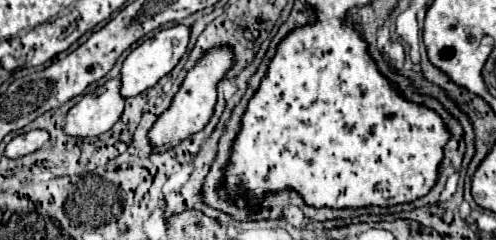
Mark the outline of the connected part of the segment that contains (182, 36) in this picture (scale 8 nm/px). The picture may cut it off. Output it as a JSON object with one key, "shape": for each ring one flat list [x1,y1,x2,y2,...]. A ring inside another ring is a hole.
{"shape":[[176,24,176,26,170,26,170,28,158,30,156,34,152,34,150,38,146,38,124,60,124,66,122,66,122,88,120,88,122,96,124,98,138,96,146,88,154,86,160,78,164,78,182,60,182,56,186,54,188,40,190,40,190,26,184,26,184,24]]}

